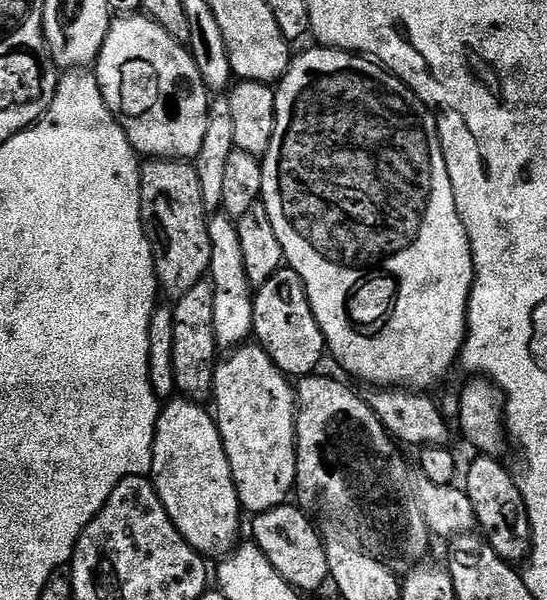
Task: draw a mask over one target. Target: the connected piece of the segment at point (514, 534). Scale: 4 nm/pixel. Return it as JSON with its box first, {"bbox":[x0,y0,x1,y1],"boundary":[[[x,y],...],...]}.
{"bbox":[464,453,530,565],"boundary":[[[481,453],[473,457],[475,459],[471,461],[470,468],[464,471],[464,490],[476,513],[477,530],[501,559],[511,565],[521,564],[530,551],[530,522],[518,480],[513,474],[510,476],[501,458]]]}

